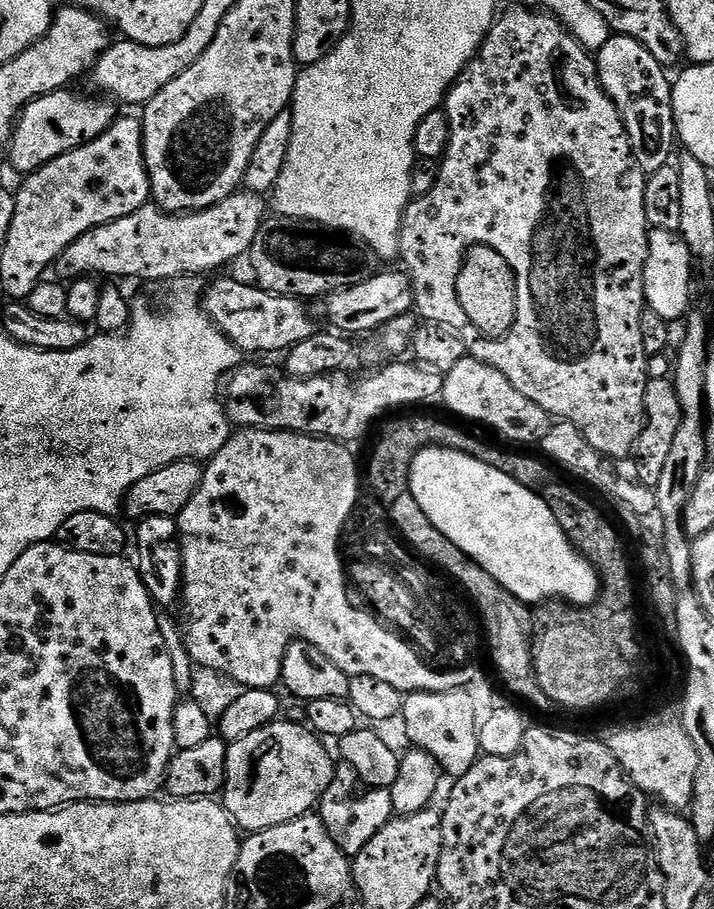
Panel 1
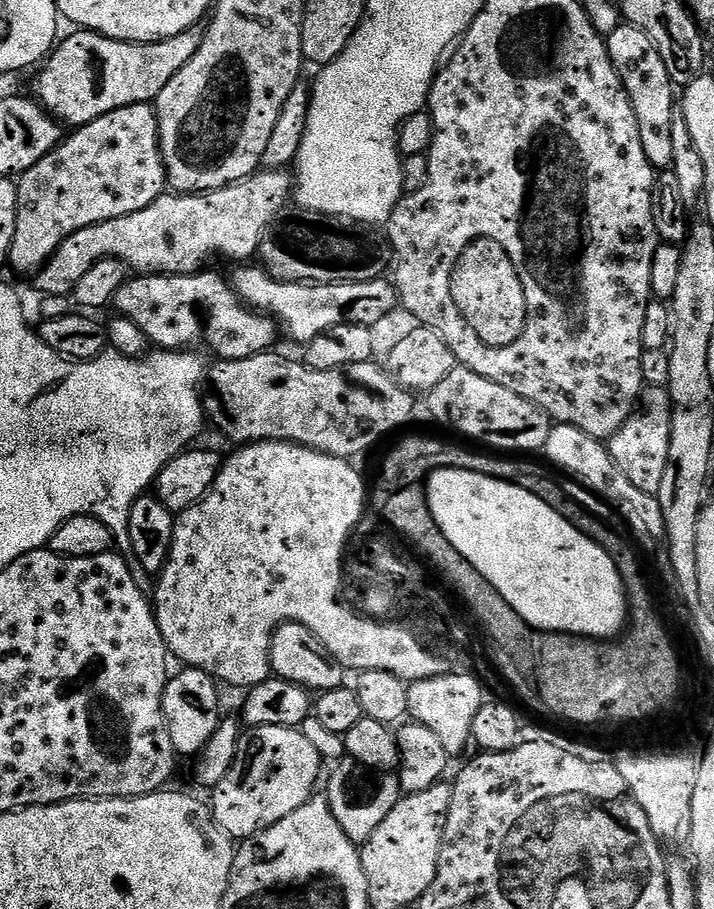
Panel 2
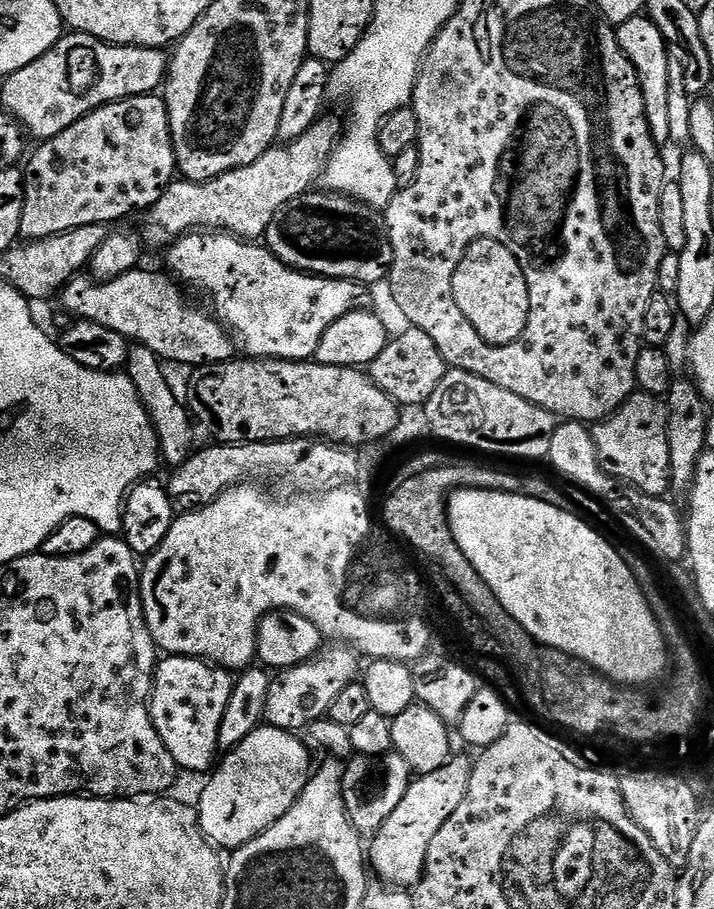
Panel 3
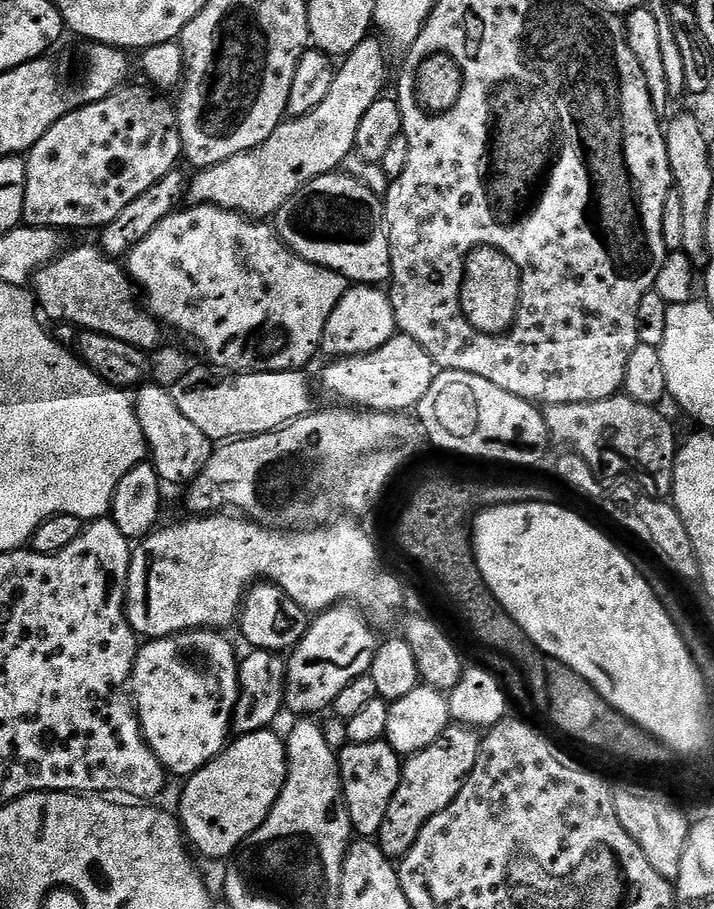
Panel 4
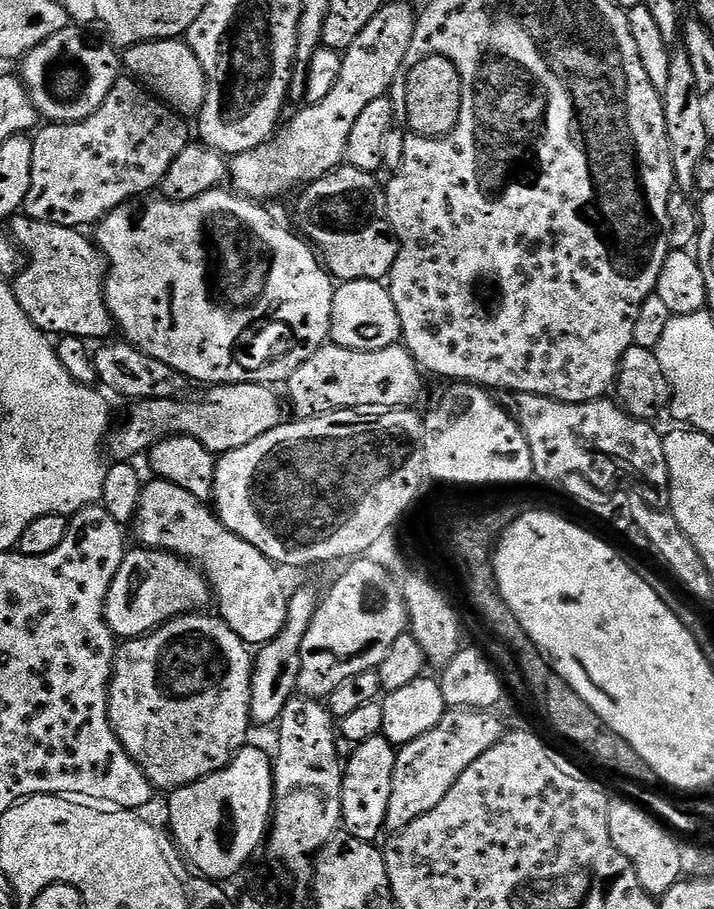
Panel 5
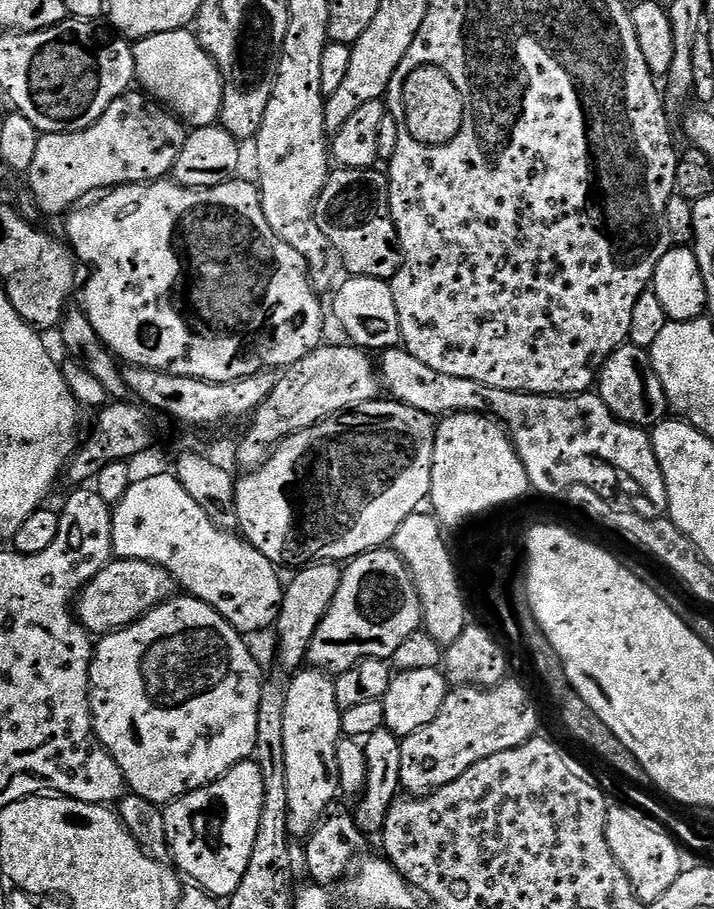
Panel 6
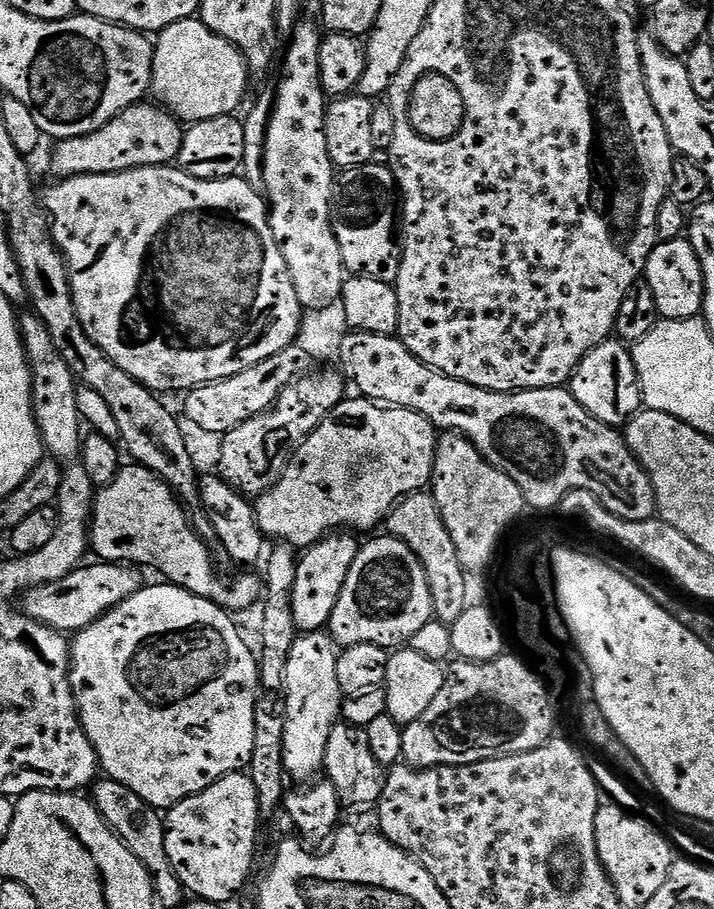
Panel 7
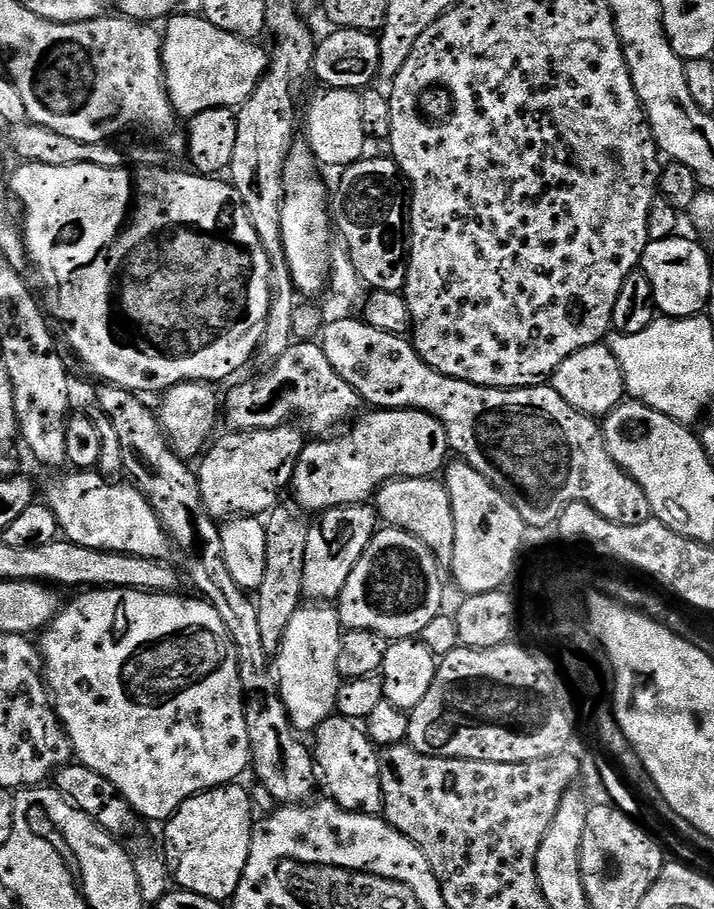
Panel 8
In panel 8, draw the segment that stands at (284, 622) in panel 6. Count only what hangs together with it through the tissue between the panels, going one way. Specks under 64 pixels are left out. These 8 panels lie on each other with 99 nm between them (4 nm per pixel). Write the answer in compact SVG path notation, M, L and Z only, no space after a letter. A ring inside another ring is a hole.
M351 504L319 513L317 520L320 521L309 527L306 538L306 570L302 570L302 590L309 601L336 602L346 586L346 578L350 578L350 570L358 566L358 558L362 558L366 546L378 531L378 517L375 507Z

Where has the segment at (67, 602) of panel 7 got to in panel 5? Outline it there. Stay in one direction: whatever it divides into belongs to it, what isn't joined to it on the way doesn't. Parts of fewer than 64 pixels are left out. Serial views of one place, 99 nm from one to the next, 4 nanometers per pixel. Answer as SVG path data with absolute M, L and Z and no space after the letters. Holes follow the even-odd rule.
M136 546L124 557L118 574L108 591L104 617L110 630L118 638L134 640L175 620L177 616L199 613L210 604L208 577L182 556L159 548Z

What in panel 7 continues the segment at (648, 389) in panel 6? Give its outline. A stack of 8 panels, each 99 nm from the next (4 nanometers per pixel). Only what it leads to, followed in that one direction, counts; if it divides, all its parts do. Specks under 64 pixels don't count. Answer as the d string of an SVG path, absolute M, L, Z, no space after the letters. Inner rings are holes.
M609 338L594 346L594 350L590 350L590 354L586 354L586 358L582 358L574 370L570 391L591 416L598 418L598 422L609 424L617 430L623 429L641 411L644 403L631 347L619 338Z

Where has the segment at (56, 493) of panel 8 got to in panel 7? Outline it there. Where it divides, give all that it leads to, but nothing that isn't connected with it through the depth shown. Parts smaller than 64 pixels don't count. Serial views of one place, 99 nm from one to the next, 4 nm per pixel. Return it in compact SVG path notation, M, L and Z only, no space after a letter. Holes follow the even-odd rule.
M135 462L125 463L119 474L95 493L90 521L90 548L93 553L96 551L100 555L97 557L104 562L127 562L132 566L145 564L148 568L157 568L164 575L161 577L167 583L185 588L195 596L213 600L218 607L232 614L246 611L262 596L262 580L259 575L236 576L233 580L227 580L224 577L227 575L218 571L216 565L212 563L212 557L208 554L208 547L196 535L186 515L185 505L176 499L175 494L157 476L153 476L151 470Z

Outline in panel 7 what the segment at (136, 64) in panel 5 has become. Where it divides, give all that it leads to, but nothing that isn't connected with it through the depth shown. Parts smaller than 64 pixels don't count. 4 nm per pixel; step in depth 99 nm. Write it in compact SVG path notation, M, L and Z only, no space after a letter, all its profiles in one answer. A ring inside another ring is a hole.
M200 19L174 22L163 28L155 37L152 53L151 95L185 125L191 126L206 118L231 116L243 102L250 73L242 54Z

